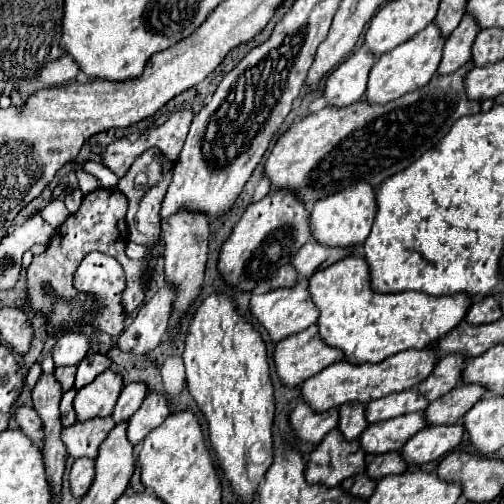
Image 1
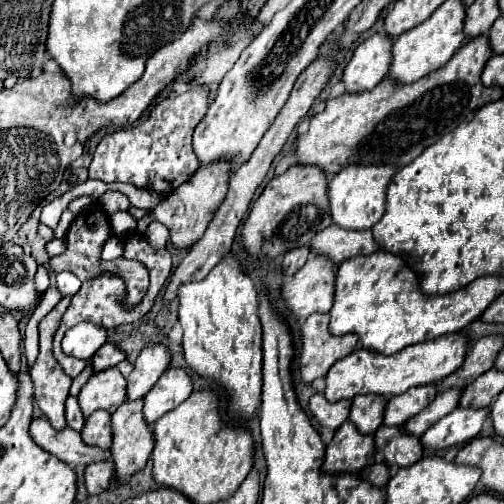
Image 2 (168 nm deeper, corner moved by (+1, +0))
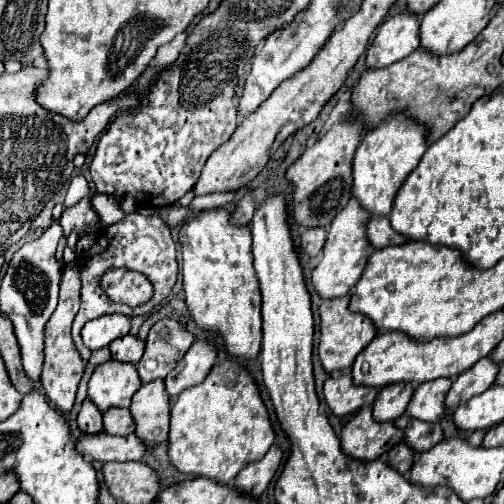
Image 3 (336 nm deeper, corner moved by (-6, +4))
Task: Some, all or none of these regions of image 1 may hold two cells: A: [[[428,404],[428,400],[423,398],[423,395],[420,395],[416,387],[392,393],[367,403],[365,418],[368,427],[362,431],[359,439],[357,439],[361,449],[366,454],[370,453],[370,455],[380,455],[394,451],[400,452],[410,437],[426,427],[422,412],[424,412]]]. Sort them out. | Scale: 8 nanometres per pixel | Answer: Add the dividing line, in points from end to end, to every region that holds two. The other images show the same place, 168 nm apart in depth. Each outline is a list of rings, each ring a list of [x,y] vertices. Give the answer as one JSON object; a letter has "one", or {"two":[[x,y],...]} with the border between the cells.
{"A":{"two":[[421,412],[409,412],[368,424]]}}

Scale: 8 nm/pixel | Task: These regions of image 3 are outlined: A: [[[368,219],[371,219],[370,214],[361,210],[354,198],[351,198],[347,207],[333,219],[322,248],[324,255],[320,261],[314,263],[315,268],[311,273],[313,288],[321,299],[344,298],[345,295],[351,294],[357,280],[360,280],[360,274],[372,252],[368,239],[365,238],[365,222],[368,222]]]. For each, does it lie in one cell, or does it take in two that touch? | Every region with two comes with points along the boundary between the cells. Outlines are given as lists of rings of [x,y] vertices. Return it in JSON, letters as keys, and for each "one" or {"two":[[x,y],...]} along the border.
{"A":"one"}

